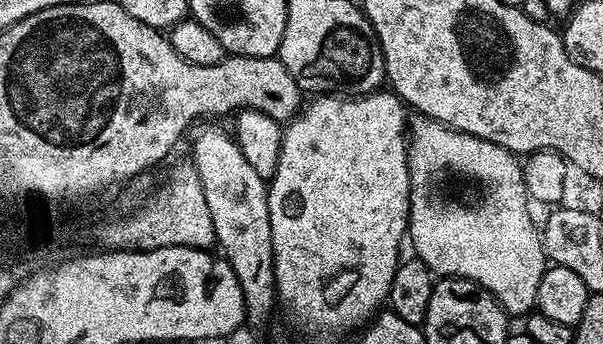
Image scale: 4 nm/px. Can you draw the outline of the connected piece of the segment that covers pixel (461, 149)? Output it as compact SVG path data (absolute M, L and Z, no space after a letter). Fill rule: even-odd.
M434 123L414 134L413 138L416 139L416 148L409 155L418 193L415 194L415 223L407 235L416 244L424 240L424 244L416 248L420 255L419 263L433 273L441 272L439 275L444 278L473 280L495 298L505 313L513 317L531 313L536 308L538 282L546 271L544 244L536 244L542 232L532 232L537 221L480 222L480 212L484 212L482 208L458 210L455 206L451 207L449 201L427 200L426 190L438 187L446 170L462 168L462 162L464 168L468 166L468 160L460 160L460 156L464 154L468 158L470 136ZM436 240L440 240L440 244L436 244Z

